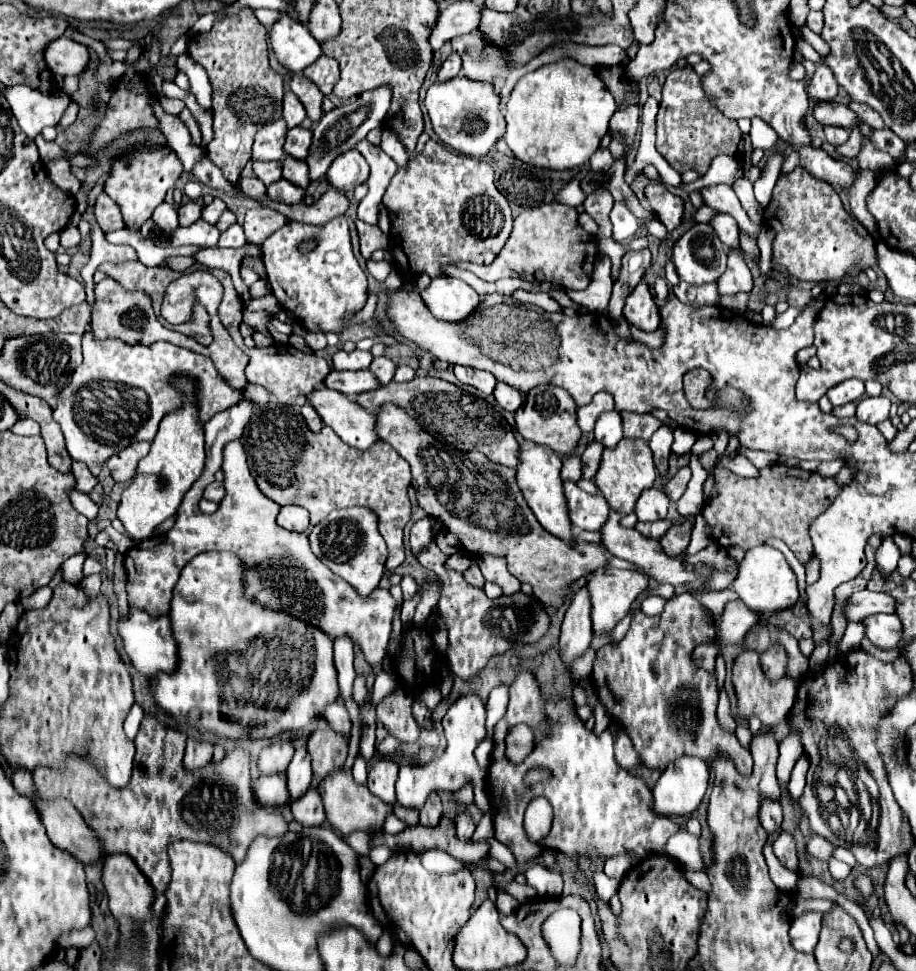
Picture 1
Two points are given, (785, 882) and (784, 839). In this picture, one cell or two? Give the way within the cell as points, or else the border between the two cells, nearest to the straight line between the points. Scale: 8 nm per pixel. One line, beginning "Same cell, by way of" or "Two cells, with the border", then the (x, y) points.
Two cells, with the border (773, 844), (774, 854), (780, 861), (780, 864), (792, 872), (799, 872)

